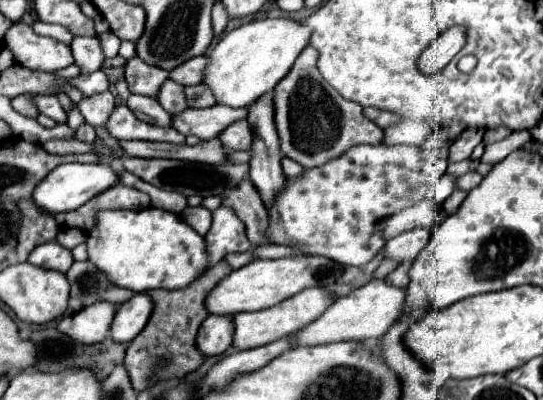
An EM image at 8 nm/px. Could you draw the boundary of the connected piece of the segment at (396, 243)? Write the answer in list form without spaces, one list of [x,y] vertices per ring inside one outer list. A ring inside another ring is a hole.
[[[413,228],[408,232],[402,232],[390,242],[386,242],[386,258],[394,258],[400,264],[416,260],[418,252],[428,244],[428,240],[430,240],[428,228]]]

